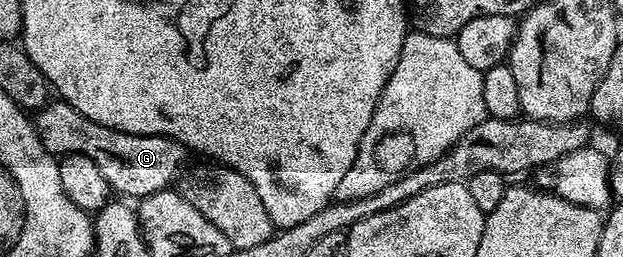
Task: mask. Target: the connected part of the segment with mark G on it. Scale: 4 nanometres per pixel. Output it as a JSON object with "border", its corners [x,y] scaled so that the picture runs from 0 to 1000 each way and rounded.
{"border":[[[101,389],[82,393],[66,428],[56,432],[55,486],[58,525],[82,599],[144,607],[144,623],[157,638],[164,685],[170,685],[175,743],[186,751],[188,739],[193,751],[188,759],[205,778],[223,778],[271,735],[297,658],[299,572],[292,556],[276,537],[262,537],[258,521],[204,521],[194,506],[170,498],[132,451],[132,436]]]}

